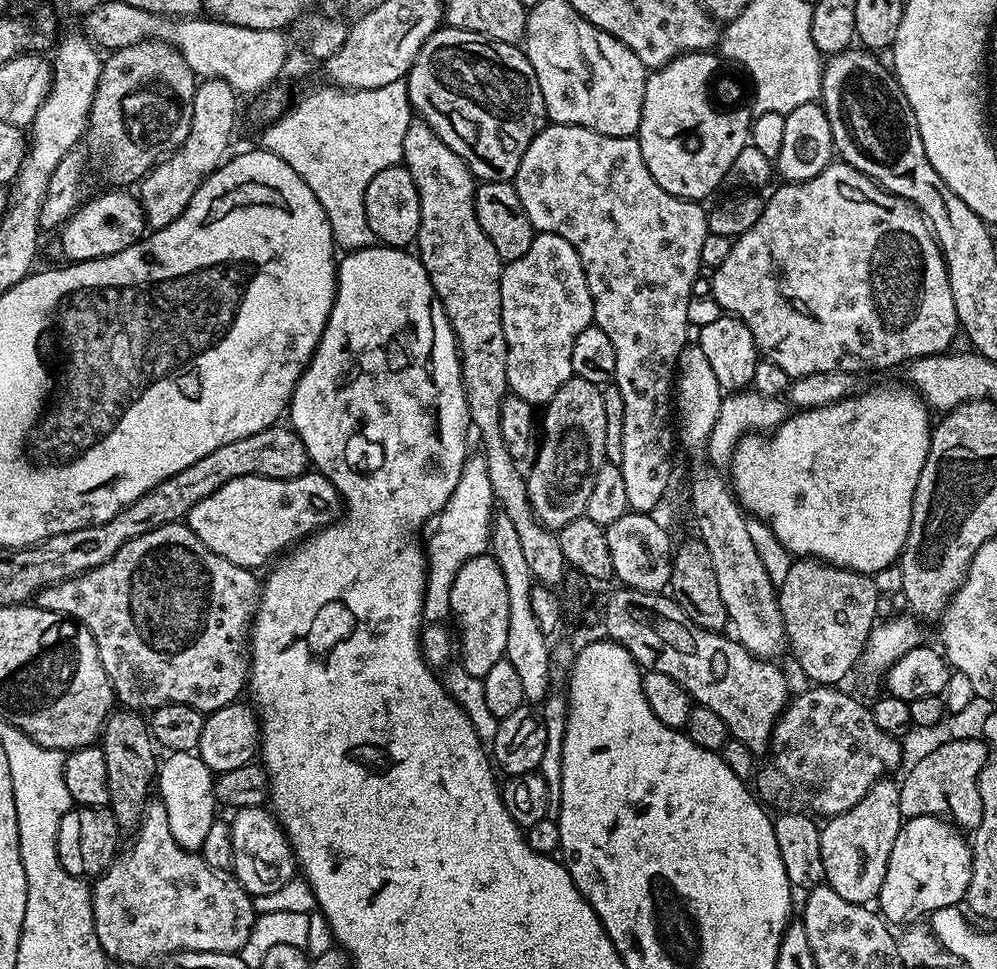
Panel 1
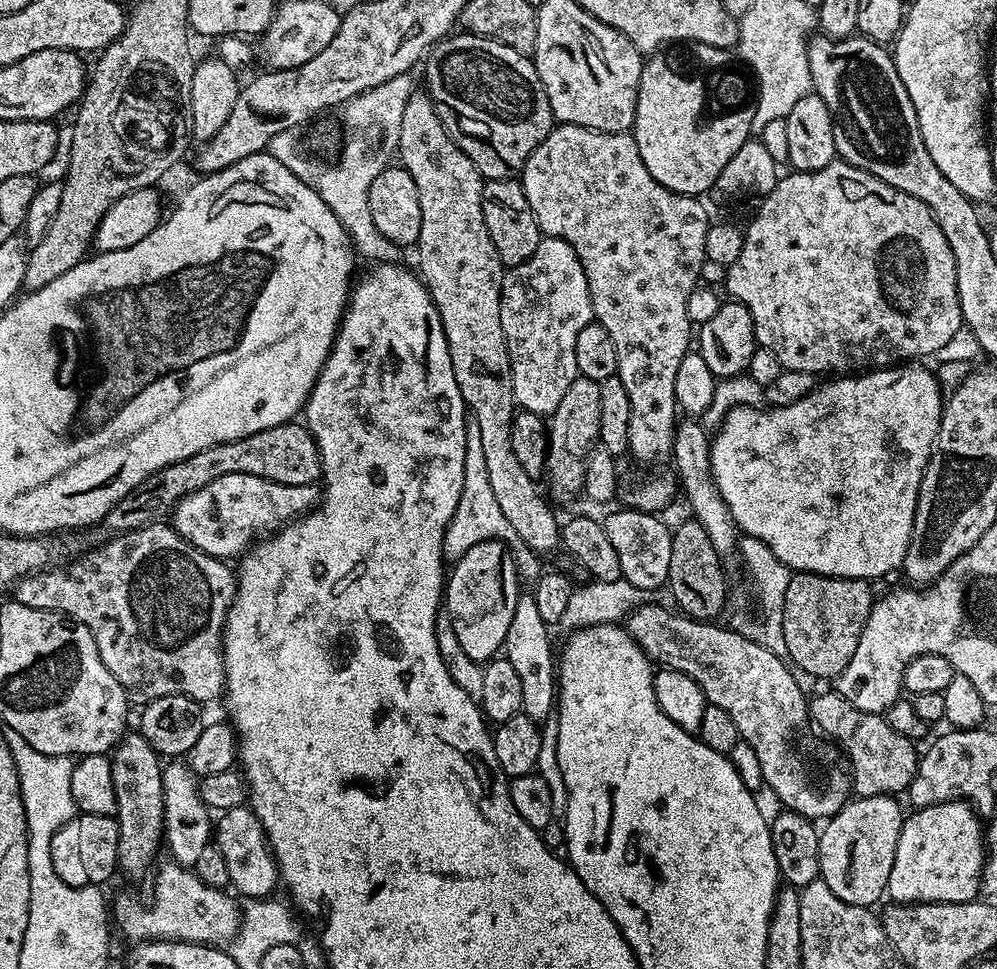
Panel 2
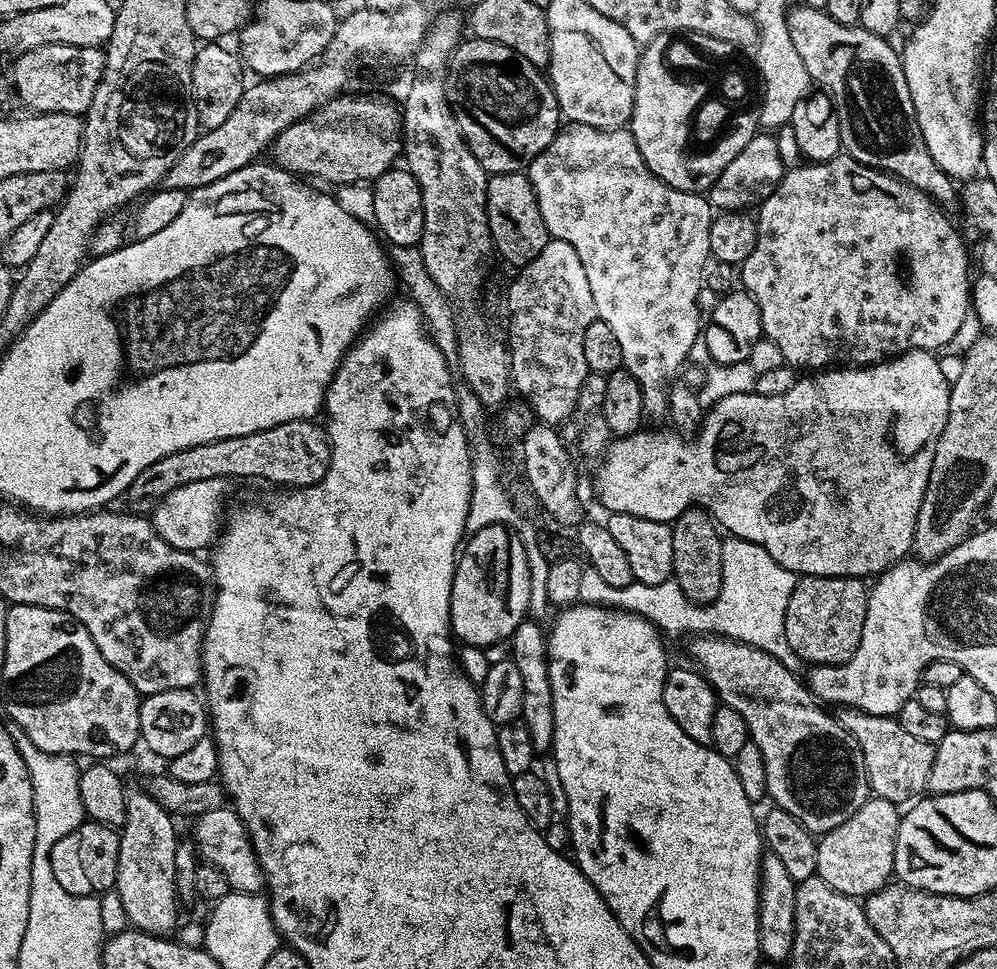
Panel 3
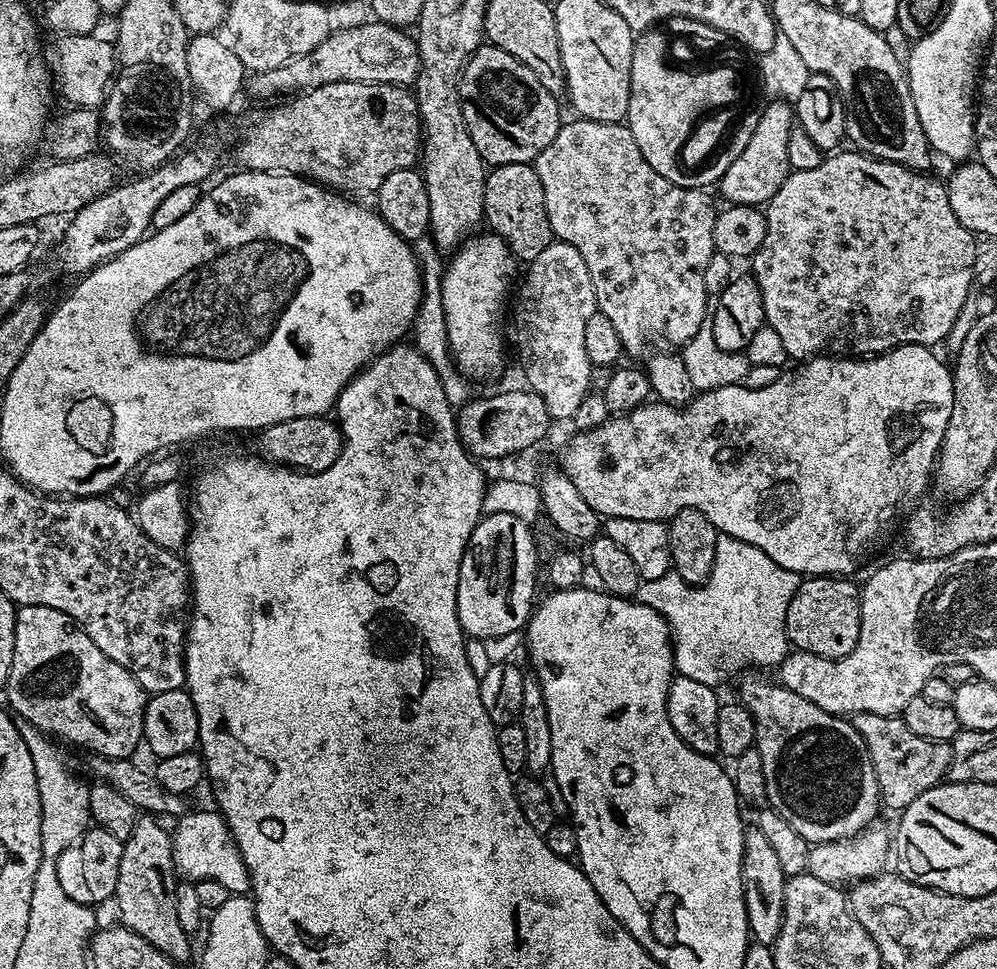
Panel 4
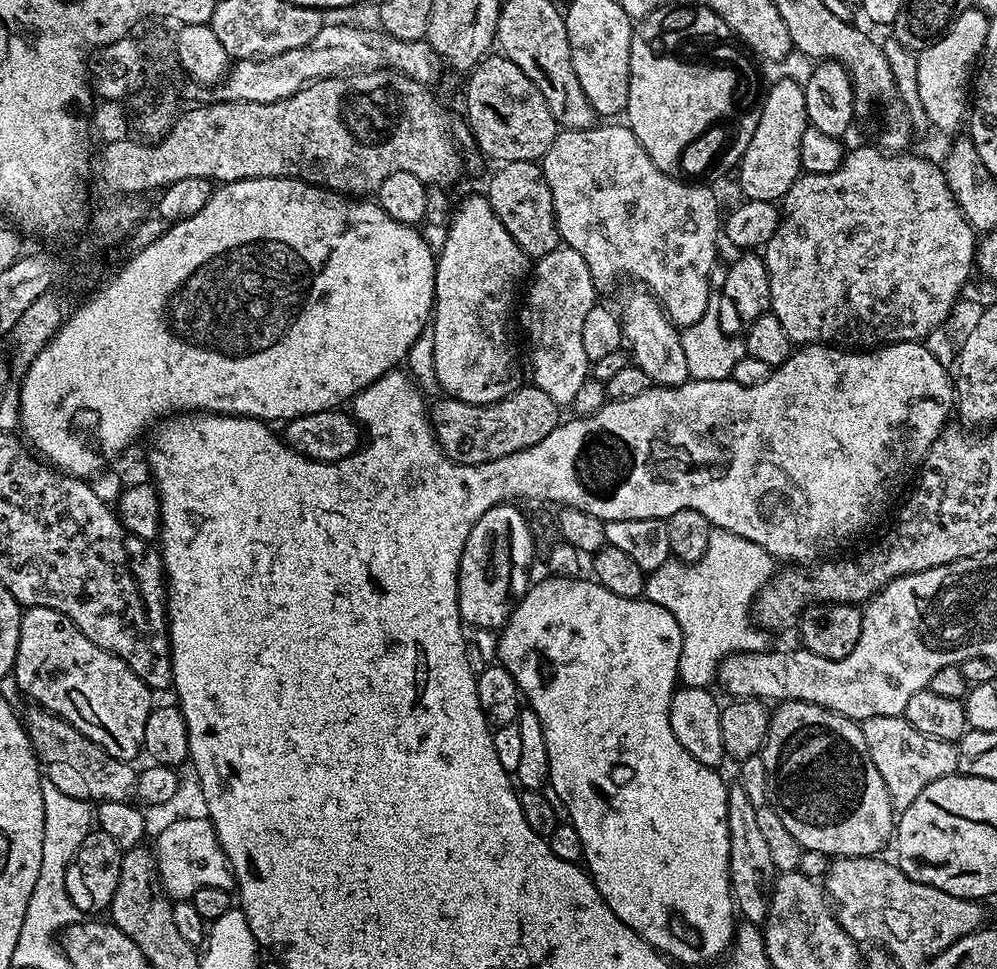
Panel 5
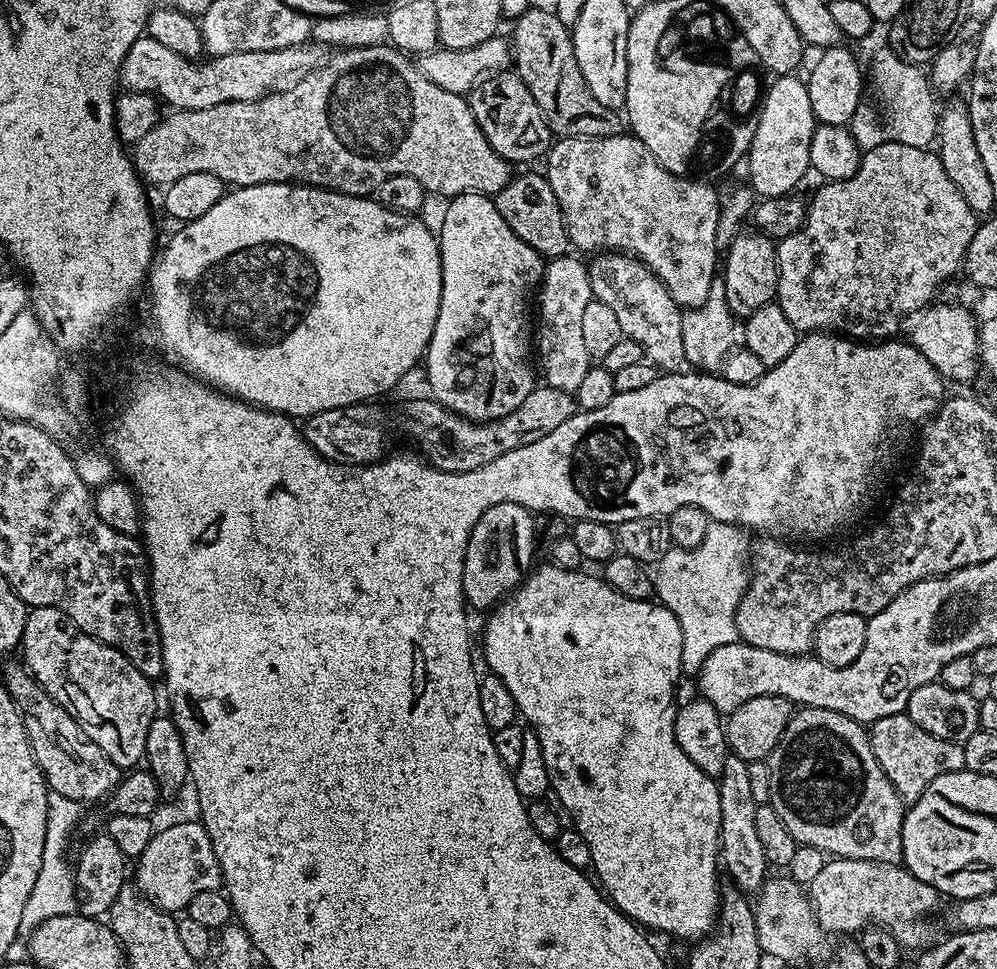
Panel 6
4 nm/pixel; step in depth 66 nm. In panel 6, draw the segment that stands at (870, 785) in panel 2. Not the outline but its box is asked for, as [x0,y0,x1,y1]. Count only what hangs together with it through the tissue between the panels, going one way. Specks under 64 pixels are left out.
[867,711,966,805]

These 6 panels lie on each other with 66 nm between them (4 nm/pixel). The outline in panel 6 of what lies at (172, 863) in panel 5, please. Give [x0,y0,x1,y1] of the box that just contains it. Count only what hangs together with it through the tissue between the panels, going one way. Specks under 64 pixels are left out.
[134,818,221,914]

